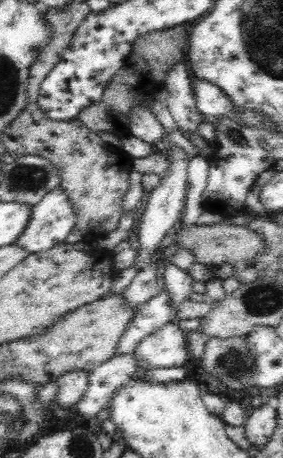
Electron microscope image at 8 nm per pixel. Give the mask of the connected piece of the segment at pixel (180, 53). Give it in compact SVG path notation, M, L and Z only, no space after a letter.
M178 25L159 32L150 32L136 38L126 55L122 67L112 75L106 83L102 97L96 103L86 107L78 113L75 119L80 120L94 133L112 133L118 138L130 134L129 113L134 106L140 105L151 111L154 95L164 88L165 77L172 66L182 59L186 59L186 47L189 45L189 36L184 25Z

